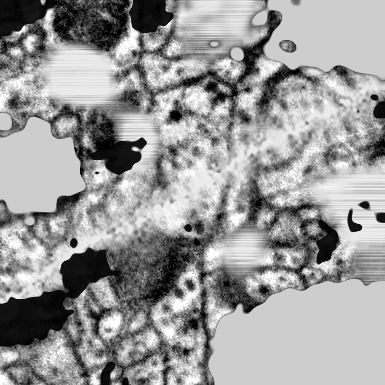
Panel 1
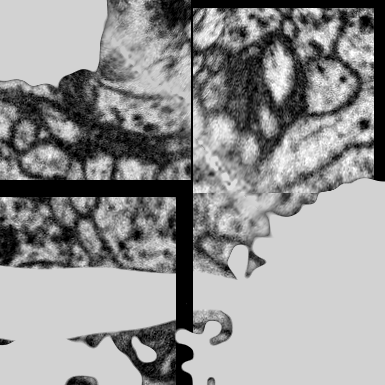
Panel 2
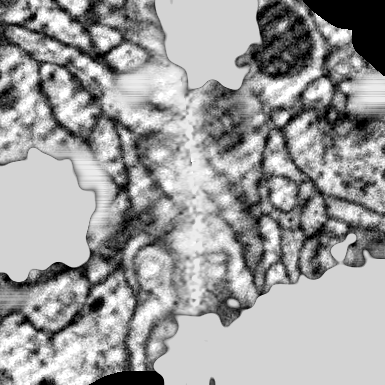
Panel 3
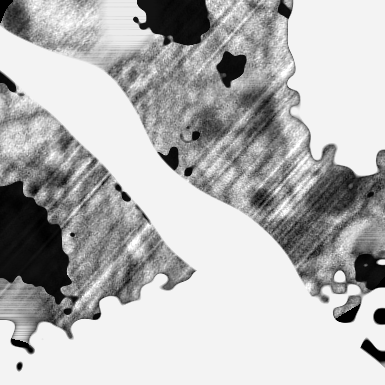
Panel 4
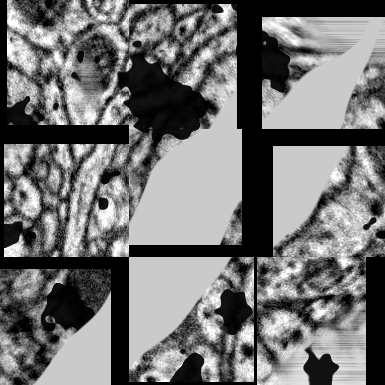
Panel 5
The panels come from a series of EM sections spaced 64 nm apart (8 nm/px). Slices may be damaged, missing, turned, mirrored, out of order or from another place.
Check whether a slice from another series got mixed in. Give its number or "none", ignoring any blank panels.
4

